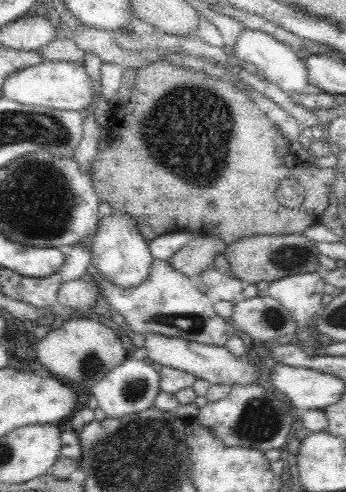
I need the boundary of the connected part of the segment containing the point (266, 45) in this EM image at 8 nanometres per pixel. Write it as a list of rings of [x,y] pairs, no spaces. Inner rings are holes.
[[[245,28],[231,55],[239,61],[247,60],[255,65],[263,79],[275,84],[283,92],[305,92],[310,86],[306,61],[301,59],[300,54],[289,45],[282,43],[265,31]]]

